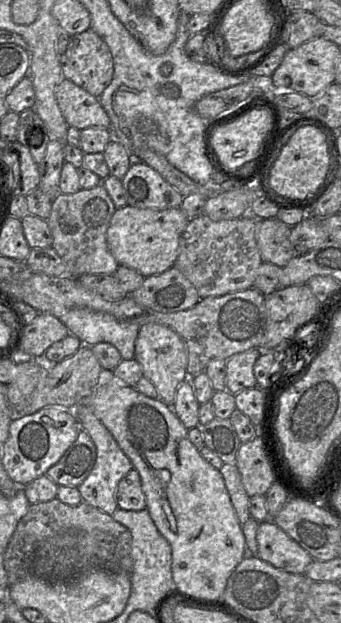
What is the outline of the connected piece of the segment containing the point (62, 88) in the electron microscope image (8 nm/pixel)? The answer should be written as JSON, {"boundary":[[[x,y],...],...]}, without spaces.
{"boundary":[[[62,78],[55,89],[59,109],[68,126],[80,131],[88,127],[110,130],[111,121],[99,98],[72,81]]]}

